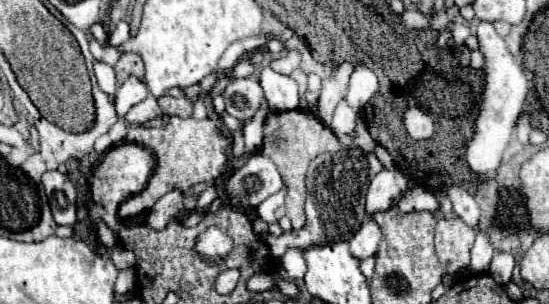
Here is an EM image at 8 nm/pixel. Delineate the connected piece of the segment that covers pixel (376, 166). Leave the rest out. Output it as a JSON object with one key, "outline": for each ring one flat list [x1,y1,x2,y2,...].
{"outline":[[343,148,335,154,317,156,307,174,307,202,305,202,305,226,301,230,283,232,283,236,267,236,265,242,275,258,281,258,287,248,303,250,307,244,331,244,339,240,351,240,365,220,365,196,369,182,383,166,373,154,361,148]]}

